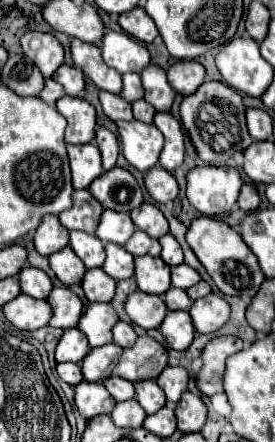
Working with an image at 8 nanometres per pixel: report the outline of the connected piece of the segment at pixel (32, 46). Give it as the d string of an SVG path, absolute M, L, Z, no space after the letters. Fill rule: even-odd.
M29 31L23 35L21 45L23 45L23 53L39 67L45 79L49 79L63 63L65 57L63 45L51 33Z

